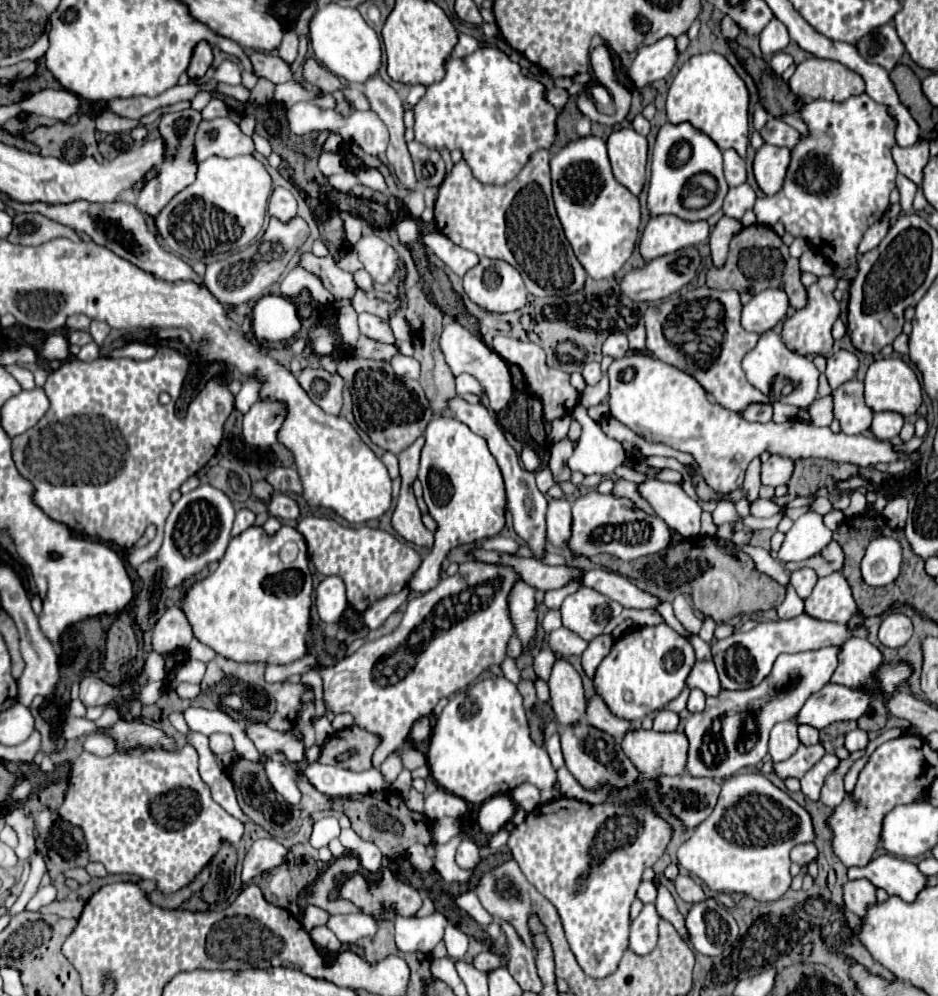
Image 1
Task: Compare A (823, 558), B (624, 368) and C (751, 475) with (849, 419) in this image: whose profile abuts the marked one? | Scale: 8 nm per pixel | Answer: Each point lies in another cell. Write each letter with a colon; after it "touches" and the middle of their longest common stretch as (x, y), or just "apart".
A: apart
B: touches (854, 434)
C: apart

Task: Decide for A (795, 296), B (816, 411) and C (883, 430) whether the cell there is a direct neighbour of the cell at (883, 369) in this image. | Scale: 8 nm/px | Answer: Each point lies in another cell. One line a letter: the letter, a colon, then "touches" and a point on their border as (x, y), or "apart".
A: apart
B: apart
C: touches (891, 411)

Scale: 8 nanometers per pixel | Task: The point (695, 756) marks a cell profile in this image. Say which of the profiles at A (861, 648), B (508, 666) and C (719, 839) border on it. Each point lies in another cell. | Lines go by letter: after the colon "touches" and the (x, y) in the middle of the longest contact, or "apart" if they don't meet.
A: touches (837, 662)
B: apart
C: touches (736, 773)

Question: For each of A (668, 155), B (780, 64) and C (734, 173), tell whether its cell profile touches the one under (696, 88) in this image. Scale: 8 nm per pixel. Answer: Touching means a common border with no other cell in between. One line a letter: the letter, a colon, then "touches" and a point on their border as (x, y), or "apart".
A: touches (698, 131)
B: apart
C: touches (736, 152)

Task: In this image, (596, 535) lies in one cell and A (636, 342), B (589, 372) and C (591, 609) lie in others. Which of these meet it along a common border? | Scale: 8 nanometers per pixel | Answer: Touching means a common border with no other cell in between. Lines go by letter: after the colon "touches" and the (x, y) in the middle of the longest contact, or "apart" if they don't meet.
A: apart
B: apart
C: apart

